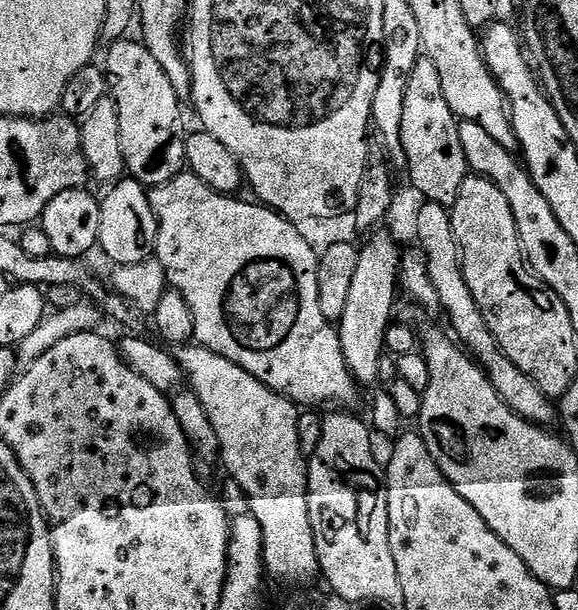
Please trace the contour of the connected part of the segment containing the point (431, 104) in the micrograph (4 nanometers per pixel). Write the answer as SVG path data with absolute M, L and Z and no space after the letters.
M419 56L405 87L405 111L401 114L401 147L407 173L423 199L438 205L450 205L461 191L461 183L469 176L465 150L459 138L460 120L445 100L441 75L433 67L433 59Z

